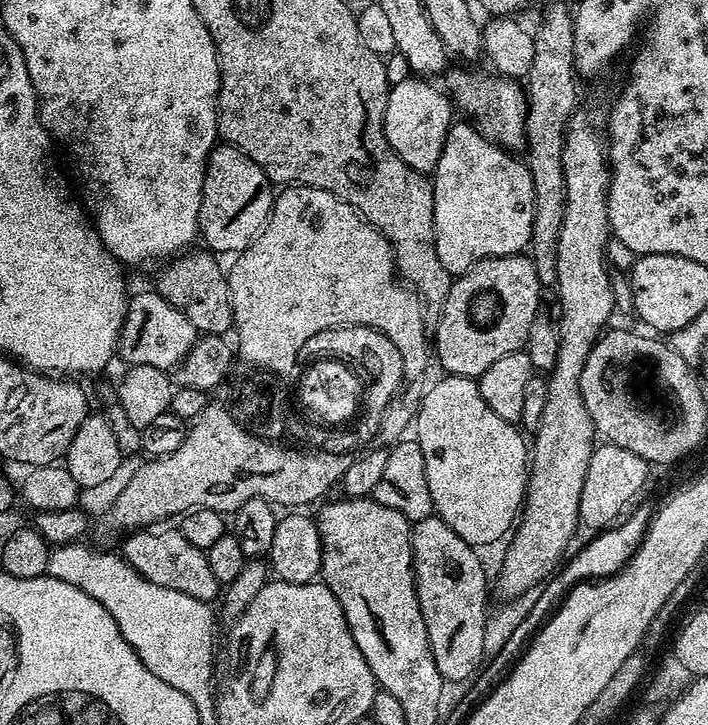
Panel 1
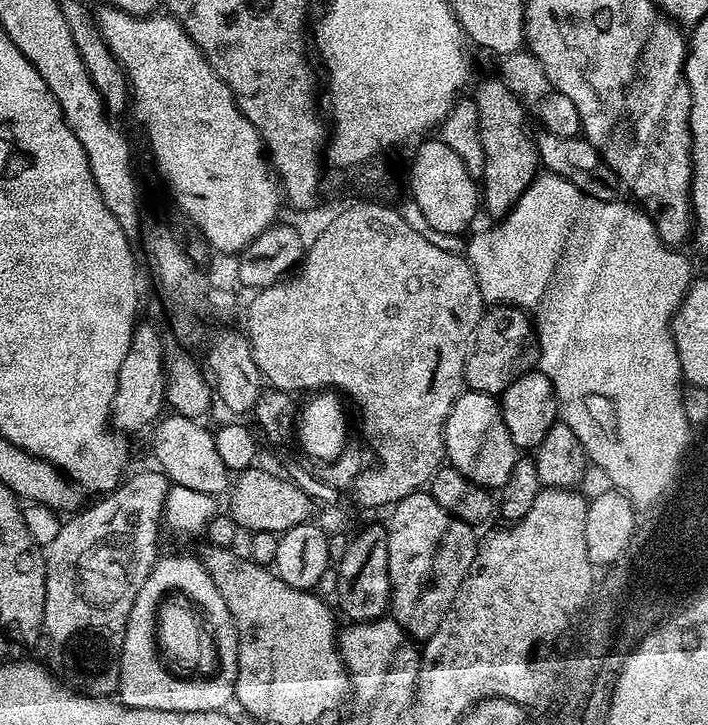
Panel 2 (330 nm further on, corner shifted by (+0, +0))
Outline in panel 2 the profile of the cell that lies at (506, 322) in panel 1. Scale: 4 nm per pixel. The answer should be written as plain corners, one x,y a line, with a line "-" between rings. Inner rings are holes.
510,304
492,306
484,313
470,341
468,359
464,362
464,383
473,392
499,397
522,374
533,371
538,364
538,345
527,312

